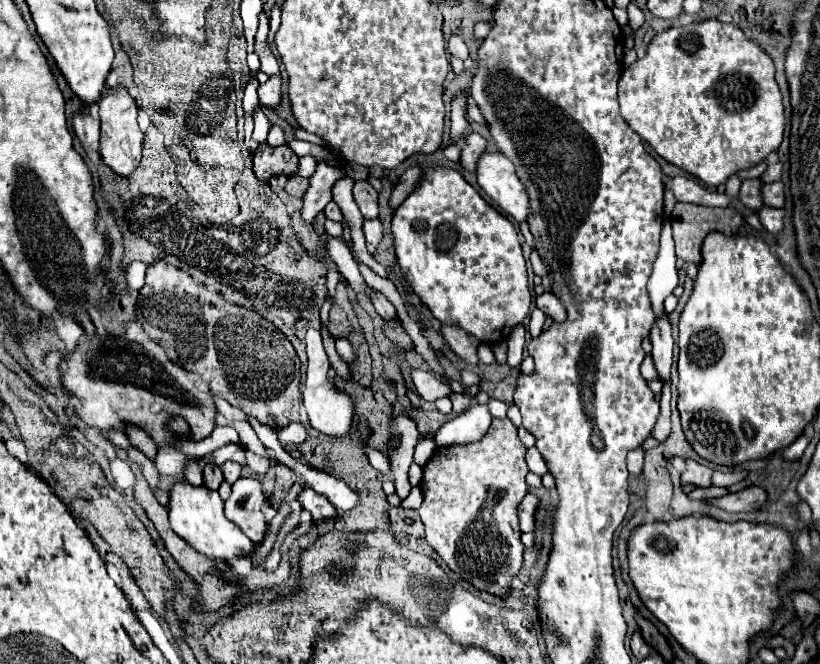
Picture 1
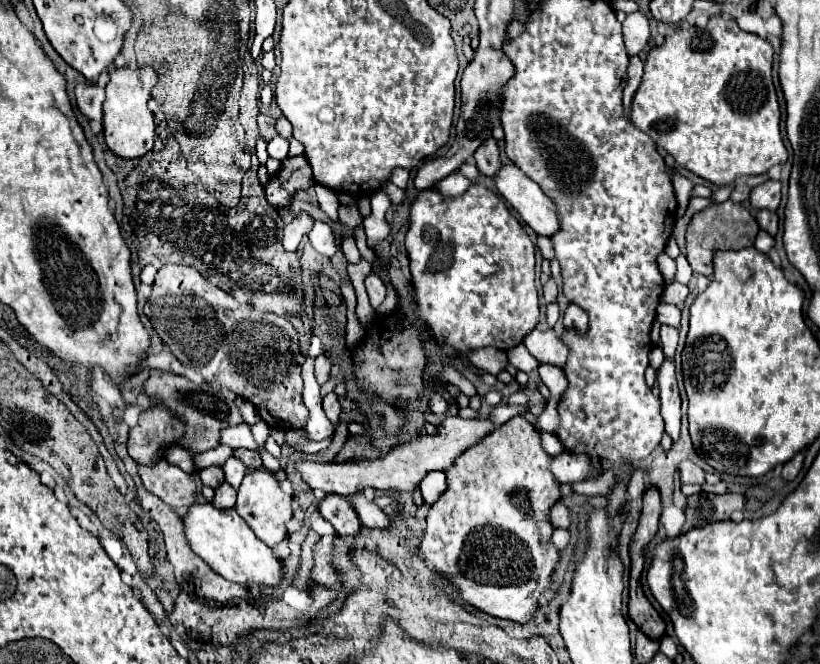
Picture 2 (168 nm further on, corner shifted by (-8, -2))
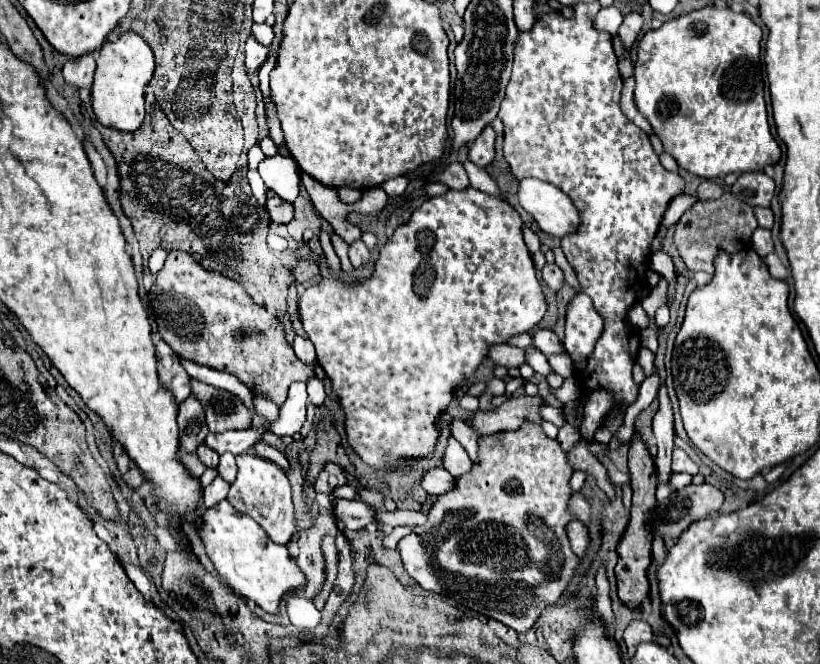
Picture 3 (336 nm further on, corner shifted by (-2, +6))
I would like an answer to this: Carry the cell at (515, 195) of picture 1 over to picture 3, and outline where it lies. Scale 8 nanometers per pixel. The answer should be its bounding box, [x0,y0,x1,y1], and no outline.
[518,178,582,238]

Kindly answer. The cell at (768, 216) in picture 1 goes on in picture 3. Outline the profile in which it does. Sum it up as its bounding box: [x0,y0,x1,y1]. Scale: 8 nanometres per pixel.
[754,208,774,228]

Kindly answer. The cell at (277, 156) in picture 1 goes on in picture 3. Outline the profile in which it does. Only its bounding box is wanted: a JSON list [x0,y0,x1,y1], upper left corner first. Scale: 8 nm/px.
[266,192,294,224]

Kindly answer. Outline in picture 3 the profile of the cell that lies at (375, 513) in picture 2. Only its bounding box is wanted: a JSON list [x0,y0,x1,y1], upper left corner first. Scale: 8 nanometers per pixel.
[378,510,426,526]

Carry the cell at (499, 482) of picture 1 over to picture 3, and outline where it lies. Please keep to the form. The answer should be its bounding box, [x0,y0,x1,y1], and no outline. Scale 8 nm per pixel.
[398,422,580,634]

